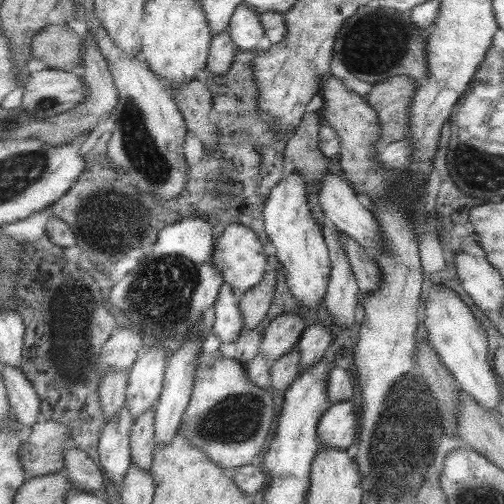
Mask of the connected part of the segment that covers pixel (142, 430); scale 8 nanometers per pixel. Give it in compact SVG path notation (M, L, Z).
M146 410L129 425L129 453L132 464L148 472L152 463L155 439L153 439L153 411Z

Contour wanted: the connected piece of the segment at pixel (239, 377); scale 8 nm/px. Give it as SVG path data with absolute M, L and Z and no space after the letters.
M201 353L197 357L197 366L193 374L193 386L188 403L184 408L178 433L195 449L205 453L206 457L219 468L229 470L233 484L251 498L254 492L265 487L266 478L257 467L249 464L253 456L260 454L265 438L273 424L273 414L278 410L278 399L269 391L257 388L247 381L245 368L233 359L225 358L221 353Z

